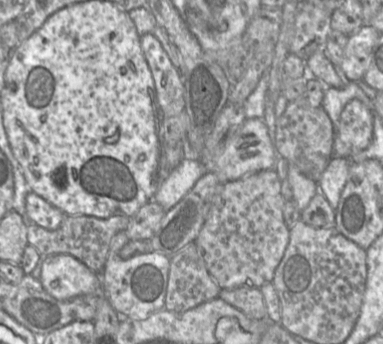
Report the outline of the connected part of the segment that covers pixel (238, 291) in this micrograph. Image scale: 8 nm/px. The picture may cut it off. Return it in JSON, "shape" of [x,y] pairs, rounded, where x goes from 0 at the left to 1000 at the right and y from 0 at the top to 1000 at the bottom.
{"shape":[[[621,834],[574,843],[580,872],[661,927],[695,927],[697,901],[681,843],[671,834]]]}

